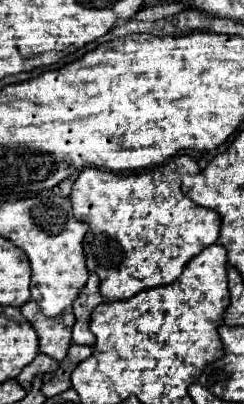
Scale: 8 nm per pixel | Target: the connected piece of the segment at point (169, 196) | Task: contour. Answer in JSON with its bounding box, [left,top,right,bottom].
[71,155,221,301]

